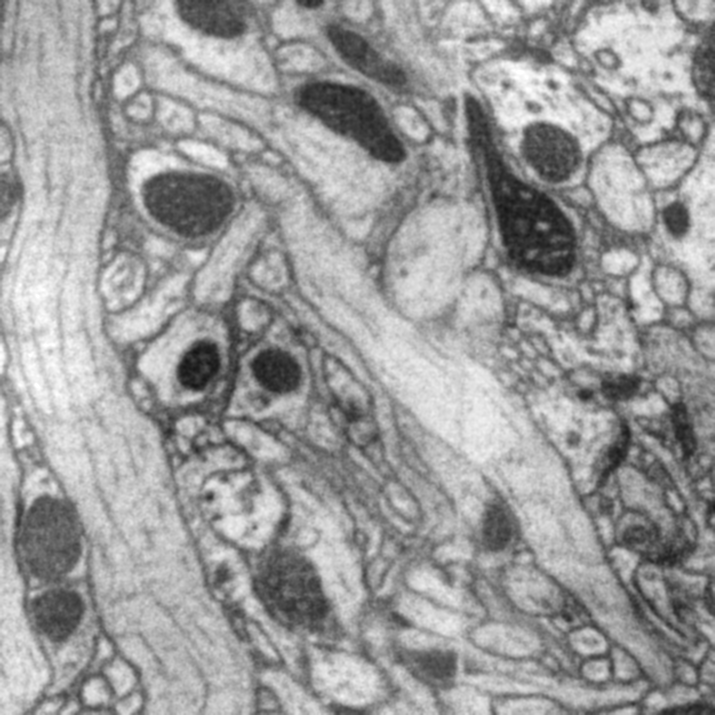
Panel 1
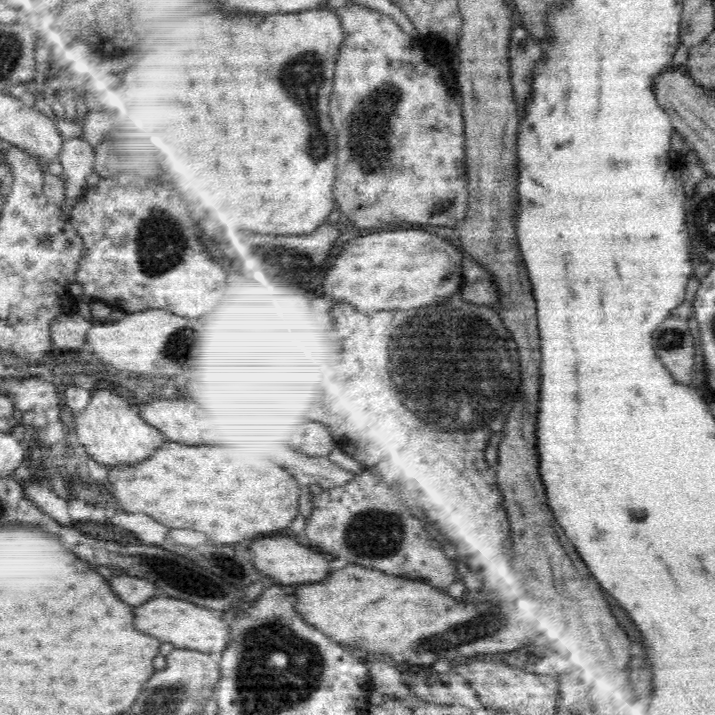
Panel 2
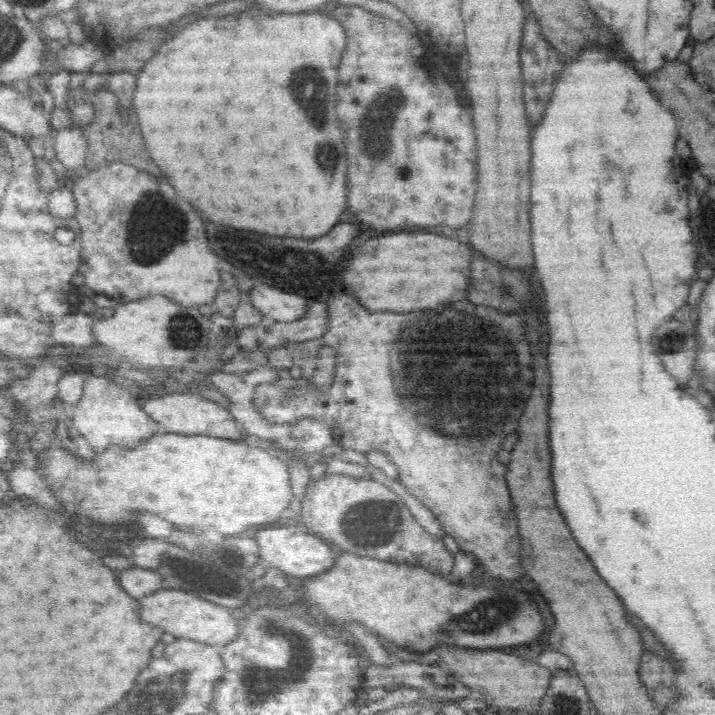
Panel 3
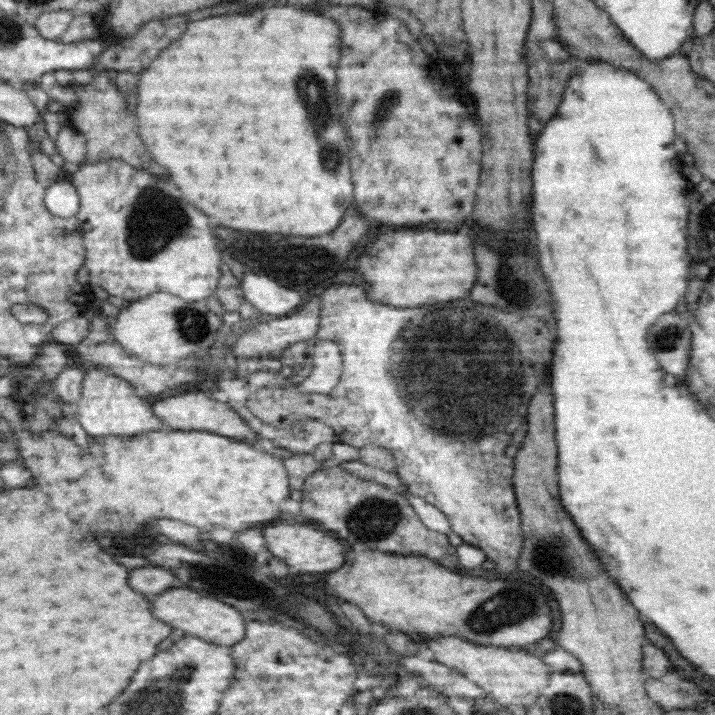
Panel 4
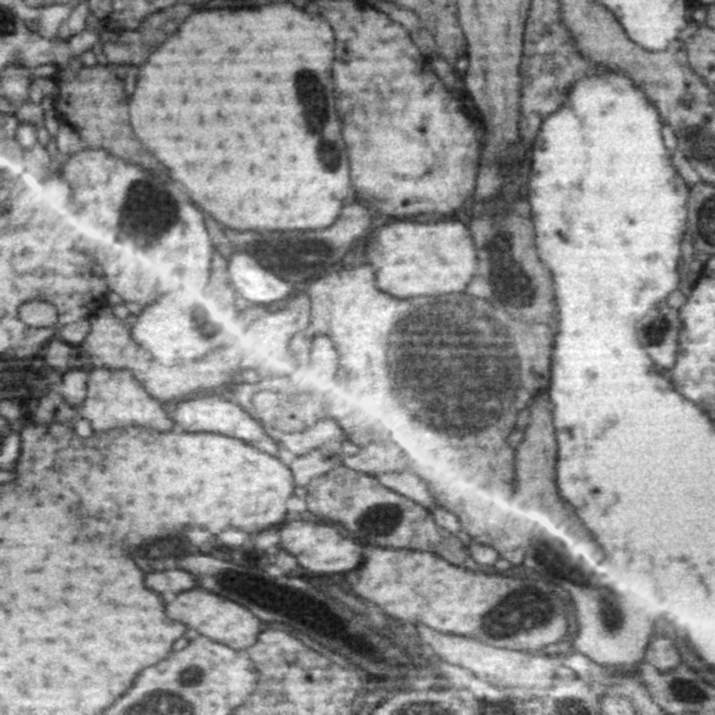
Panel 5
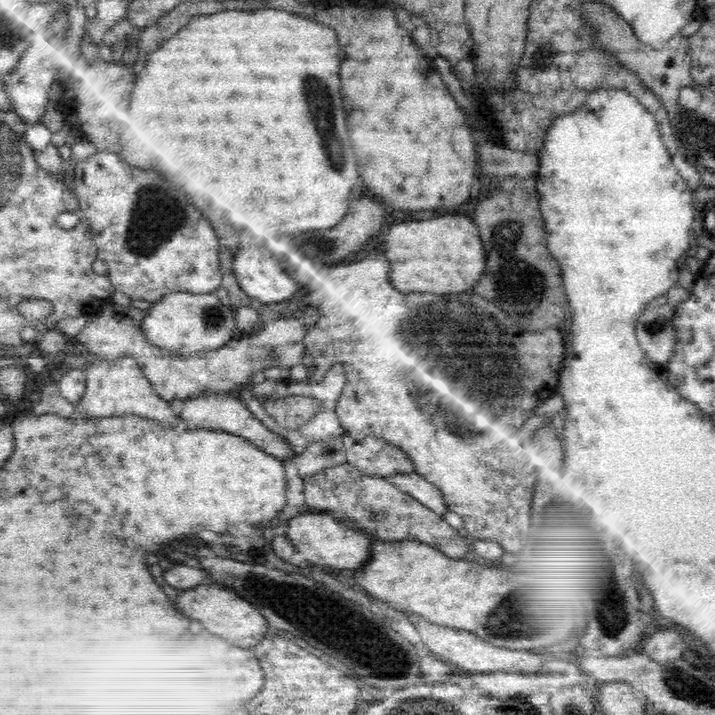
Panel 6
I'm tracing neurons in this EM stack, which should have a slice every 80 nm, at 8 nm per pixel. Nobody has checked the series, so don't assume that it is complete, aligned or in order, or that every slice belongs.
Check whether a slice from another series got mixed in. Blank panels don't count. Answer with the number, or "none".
1

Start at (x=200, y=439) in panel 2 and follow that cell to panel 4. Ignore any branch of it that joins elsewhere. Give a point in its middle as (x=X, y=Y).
(x=195, y=411)

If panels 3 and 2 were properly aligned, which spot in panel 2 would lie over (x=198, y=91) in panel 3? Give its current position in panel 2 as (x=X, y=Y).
(x=193, y=85)

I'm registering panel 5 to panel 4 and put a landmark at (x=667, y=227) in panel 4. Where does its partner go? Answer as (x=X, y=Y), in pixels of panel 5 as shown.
(x=661, y=223)

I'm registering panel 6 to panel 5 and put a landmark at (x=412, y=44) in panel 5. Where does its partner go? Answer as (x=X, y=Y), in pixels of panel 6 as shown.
(x=414, y=44)

